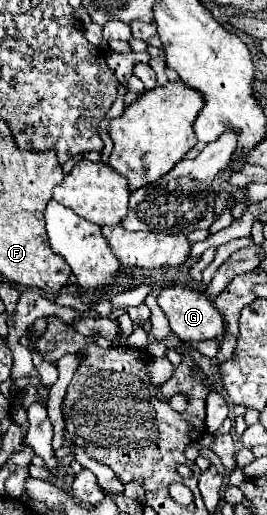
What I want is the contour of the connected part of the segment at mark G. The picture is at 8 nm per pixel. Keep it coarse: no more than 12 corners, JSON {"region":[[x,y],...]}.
{"region":[[164,286],[158,306],[184,342],[224,334],[222,314],[204,292]]}

